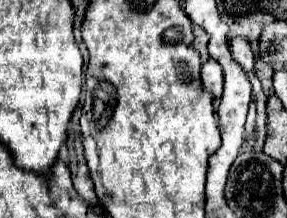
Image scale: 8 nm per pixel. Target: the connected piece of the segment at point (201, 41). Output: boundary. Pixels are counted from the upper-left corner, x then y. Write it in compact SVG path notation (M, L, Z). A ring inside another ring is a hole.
M196 26L196 42L194 42L194 46L200 50L200 56L202 56L202 62L206 62L208 58L210 58L210 54L208 54L208 34L204 32L204 28L200 28L200 26Z

